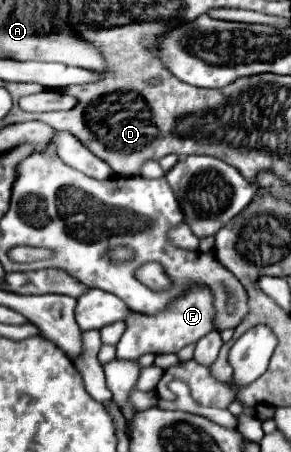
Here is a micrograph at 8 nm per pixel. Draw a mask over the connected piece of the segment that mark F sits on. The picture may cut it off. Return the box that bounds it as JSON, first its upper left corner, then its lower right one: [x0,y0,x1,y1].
[115,287,213,361]

